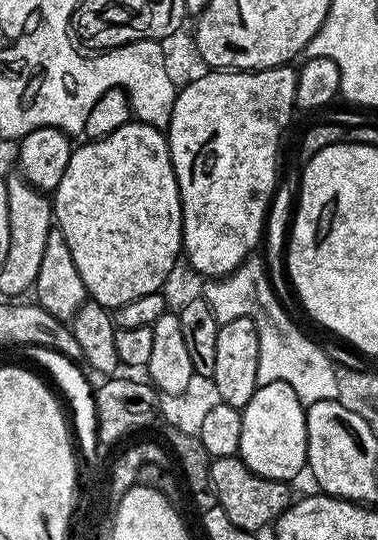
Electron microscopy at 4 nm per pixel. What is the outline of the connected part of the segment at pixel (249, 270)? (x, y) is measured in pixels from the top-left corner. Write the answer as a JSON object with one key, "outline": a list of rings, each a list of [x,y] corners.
{"outline":[[[255,258],[245,259],[231,275],[208,282],[211,284],[201,291],[202,298],[220,323],[231,323],[237,318],[249,318],[254,322],[258,337],[259,385],[287,384],[306,406],[319,400],[336,399],[337,379],[328,355],[297,327],[275,295],[262,261]]]}

